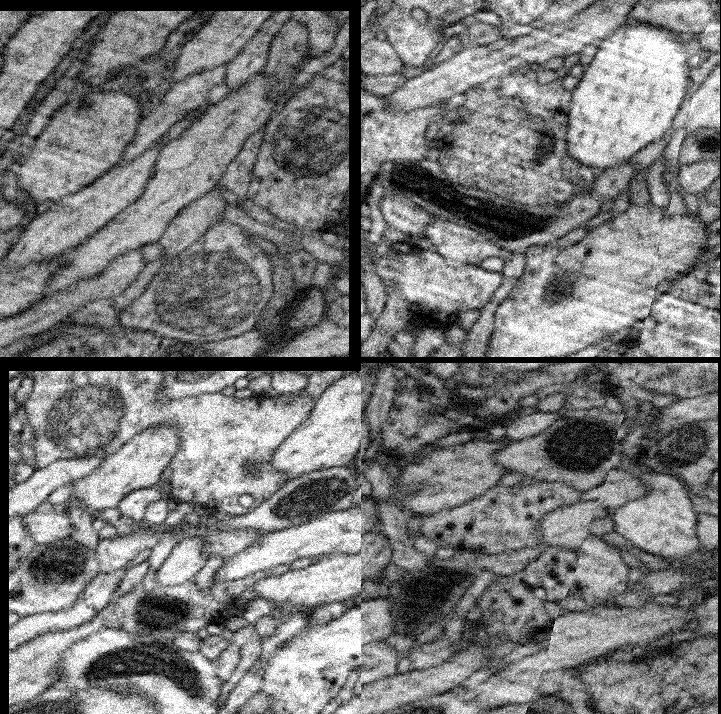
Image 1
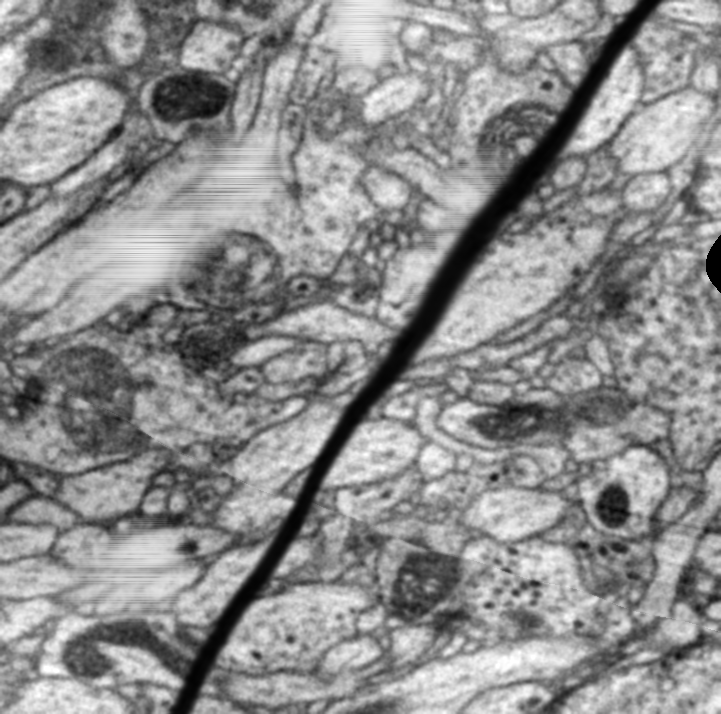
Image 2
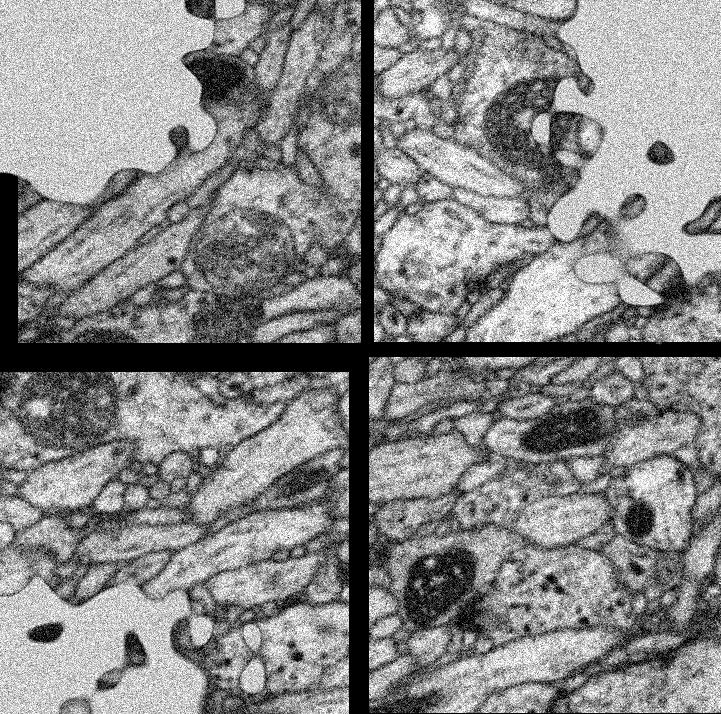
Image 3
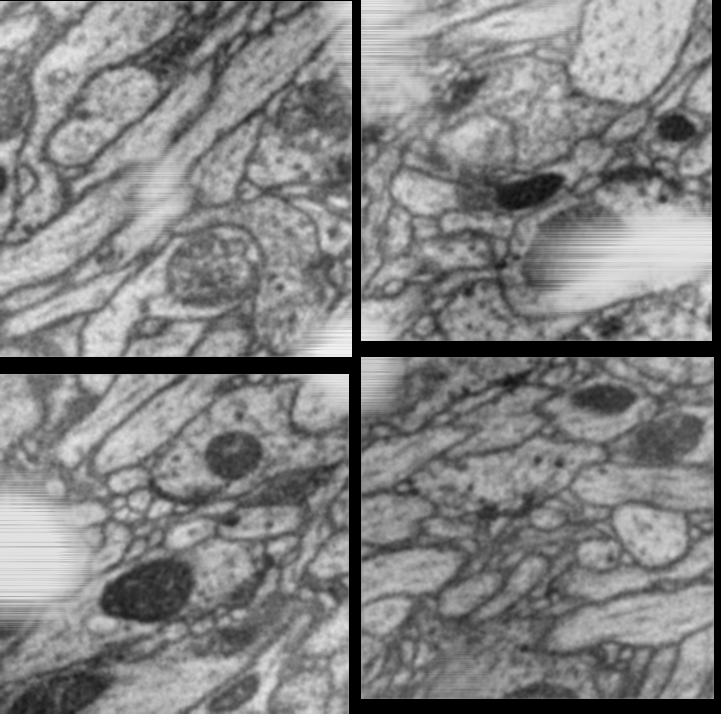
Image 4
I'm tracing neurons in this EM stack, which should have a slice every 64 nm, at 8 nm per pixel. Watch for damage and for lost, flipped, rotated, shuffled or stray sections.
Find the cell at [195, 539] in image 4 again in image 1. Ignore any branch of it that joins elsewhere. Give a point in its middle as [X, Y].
[183, 565]

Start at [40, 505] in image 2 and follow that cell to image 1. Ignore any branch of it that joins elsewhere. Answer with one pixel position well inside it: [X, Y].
[45, 527]

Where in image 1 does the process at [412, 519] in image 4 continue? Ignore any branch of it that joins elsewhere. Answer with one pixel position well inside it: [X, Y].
[334, 579]

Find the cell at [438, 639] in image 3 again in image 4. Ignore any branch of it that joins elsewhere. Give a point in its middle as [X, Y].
[459, 600]

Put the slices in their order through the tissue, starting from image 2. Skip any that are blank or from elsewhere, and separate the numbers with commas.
2, 3, 1, 4

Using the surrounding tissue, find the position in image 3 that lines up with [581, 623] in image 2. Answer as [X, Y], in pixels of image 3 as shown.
[583, 622]

